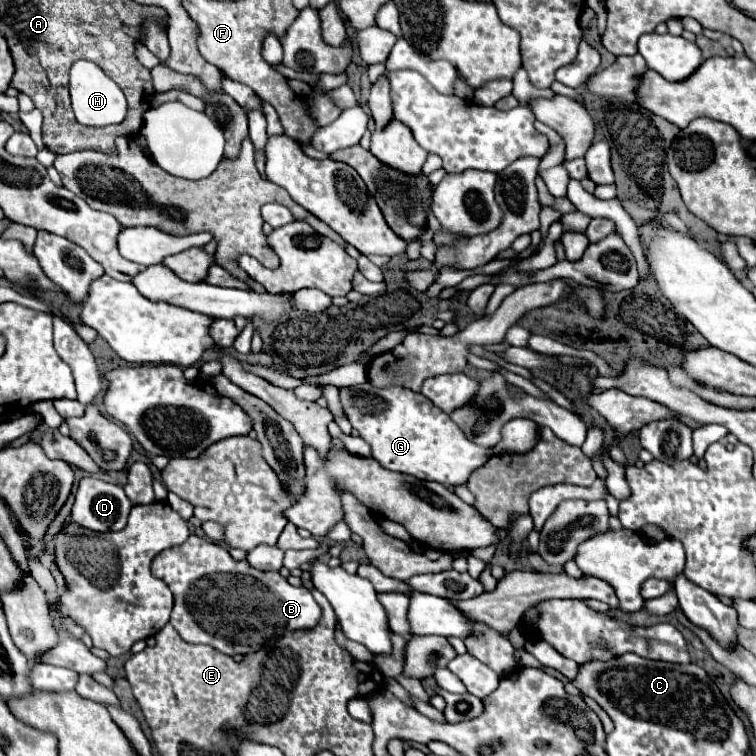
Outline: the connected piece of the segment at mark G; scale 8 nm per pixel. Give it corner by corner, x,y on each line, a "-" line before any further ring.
364,382
352,388
342,388
340,400
350,424
370,444
372,458
388,470
444,486
464,486
472,472
482,468
494,456
492,448
468,440
446,412
436,408
426,396
408,388
376,388
370,382

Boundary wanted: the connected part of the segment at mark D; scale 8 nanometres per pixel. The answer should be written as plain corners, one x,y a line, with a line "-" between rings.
86,476
80,480
72,520
92,532
116,532
126,526
132,502
122,486

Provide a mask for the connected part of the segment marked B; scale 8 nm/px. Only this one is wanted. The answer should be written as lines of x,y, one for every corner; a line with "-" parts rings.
190,536
184,544
160,552
160,554
154,558
154,562
152,562
152,572
154,572
154,576
162,578
162,580
168,584
168,588
172,590
172,594
174,594
174,610
172,610
170,624
176,628
176,632
182,636
182,640
186,640
186,642
190,642
190,644
208,644
208,646
212,646
212,648
216,648
218,652
228,654
228,656
234,656
234,654
250,654
250,652
262,650
264,646
266,646
266,648
272,648
272,646
284,636
284,632
314,628
314,626
318,624
320,616
322,616
322,608
320,608
318,602
312,598
310,590
306,590
304,586
294,588
294,586
290,586
290,584
286,582
286,578
282,578
278,572
262,572
262,570
252,568
246,560
234,560
234,558
228,554
228,548
226,548
226,546
208,542
208,540
200,538
200,536

